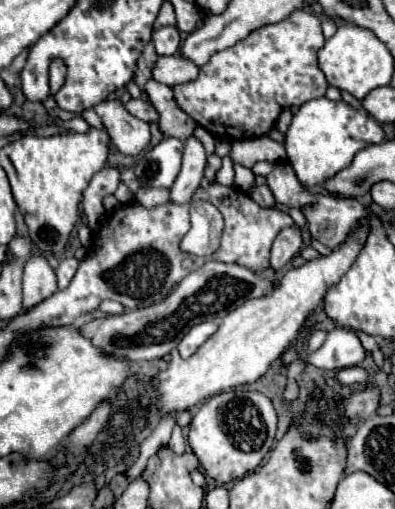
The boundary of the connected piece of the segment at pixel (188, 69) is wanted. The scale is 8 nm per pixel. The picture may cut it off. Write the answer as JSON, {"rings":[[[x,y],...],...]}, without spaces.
{"rings":[[[160,56],[154,70],[152,70],[152,78],[158,80],[160,84],[166,84],[166,86],[178,86],[178,84],[186,84],[186,82],[192,82],[194,78],[198,78],[198,72],[200,68],[190,62],[188,58],[184,56]]]}

